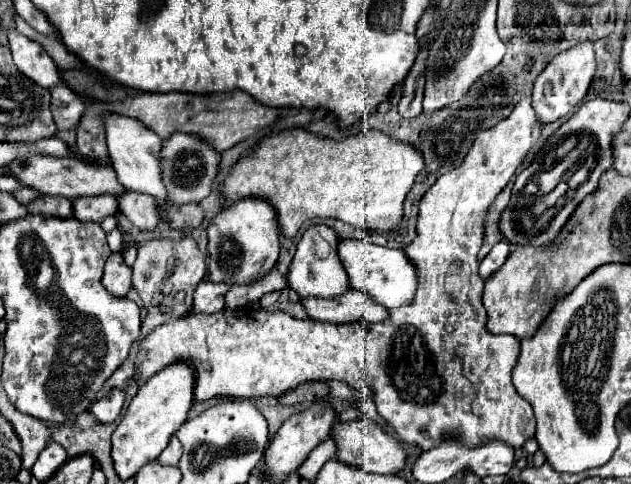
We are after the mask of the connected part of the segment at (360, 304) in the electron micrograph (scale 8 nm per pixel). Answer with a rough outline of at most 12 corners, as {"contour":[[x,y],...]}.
{"contour":[[349,288],[335,300],[303,298],[309,318],[323,322],[385,320],[387,310]]}

